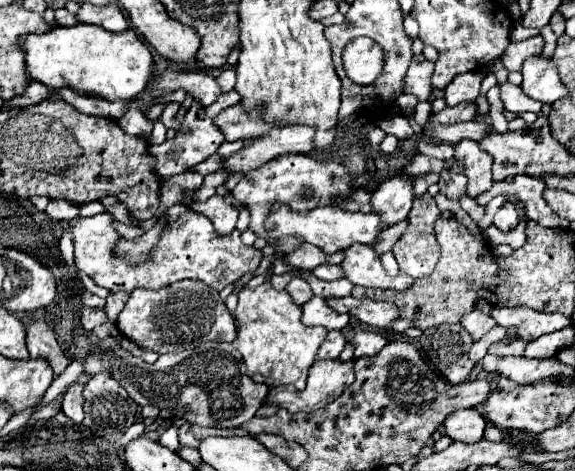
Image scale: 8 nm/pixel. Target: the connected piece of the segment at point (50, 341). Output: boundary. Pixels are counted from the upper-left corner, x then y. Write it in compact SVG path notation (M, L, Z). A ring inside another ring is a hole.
M44 308L34 310L24 318L26 326L26 346L30 352L30 358L46 358L54 370L54 374L60 374L70 360L60 350L60 344L56 342L56 334L46 322Z

